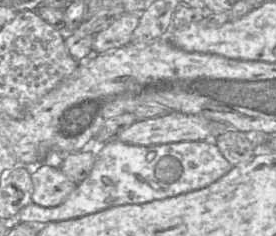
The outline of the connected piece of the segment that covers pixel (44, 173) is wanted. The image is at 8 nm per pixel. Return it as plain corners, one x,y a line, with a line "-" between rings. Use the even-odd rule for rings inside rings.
40,164
27,168
32,180
31,202
46,208
56,207
64,202
77,186
67,178
59,167

